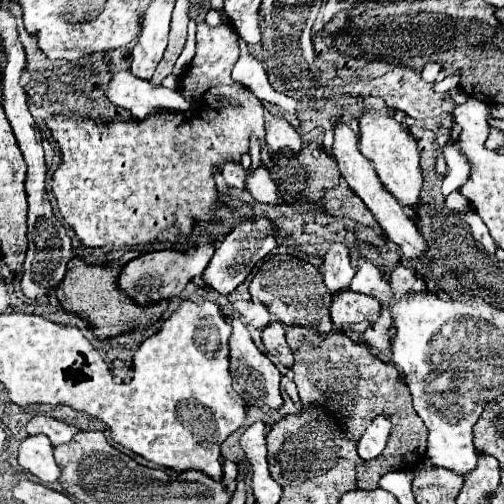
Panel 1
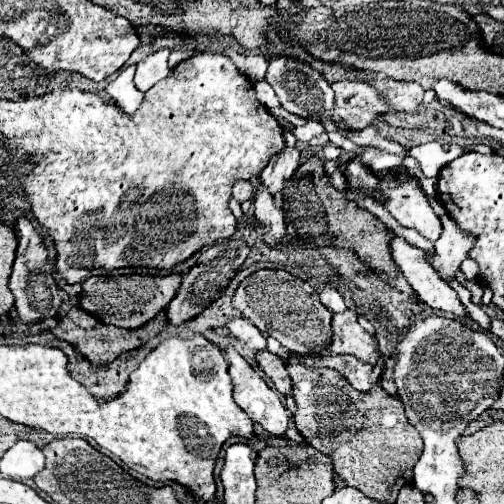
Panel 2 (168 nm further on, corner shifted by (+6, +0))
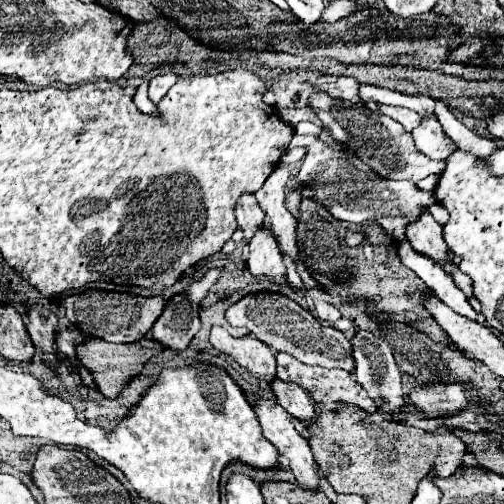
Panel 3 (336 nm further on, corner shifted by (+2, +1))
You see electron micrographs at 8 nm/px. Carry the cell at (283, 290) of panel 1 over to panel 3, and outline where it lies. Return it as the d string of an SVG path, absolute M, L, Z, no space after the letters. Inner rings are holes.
M254 293L242 297L226 311L226 321L232 327L246 327L256 339L270 345L274 351L284 351L304 365L318 365L326 369L344 369L352 373L352 343L334 327L324 327L308 309L278 293Z

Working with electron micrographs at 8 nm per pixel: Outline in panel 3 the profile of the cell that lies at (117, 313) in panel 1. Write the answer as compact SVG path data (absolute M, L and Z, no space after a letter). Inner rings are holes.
M144 337L136 343L106 343L102 339L86 339L84 345L80 345L76 349L76 355L80 359L80 363L92 373L100 393L108 399L116 399L120 395L120 391L134 379L140 375L144 363L148 363L150 359L154 359L164 347L158 345L156 341L152 341L150 337Z

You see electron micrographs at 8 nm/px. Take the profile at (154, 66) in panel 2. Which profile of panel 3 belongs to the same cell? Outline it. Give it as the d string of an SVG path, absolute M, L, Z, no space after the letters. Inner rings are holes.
M166 73L166 75L158 75L150 81L150 89L148 89L148 95L154 103L160 103L164 93L168 93L168 89L178 81L178 77L174 73Z

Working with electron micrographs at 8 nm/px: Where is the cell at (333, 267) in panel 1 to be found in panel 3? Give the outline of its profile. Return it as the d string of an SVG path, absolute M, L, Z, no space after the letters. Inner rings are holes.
M316 301L314 303L314 315L320 319L320 321L326 321L326 323L334 323L340 319L340 311L330 305L330 303L324 303L324 301Z

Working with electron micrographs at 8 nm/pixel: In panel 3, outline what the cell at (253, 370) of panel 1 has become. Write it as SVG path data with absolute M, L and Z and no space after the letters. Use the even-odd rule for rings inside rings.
M258 399L258 405L254 407L254 413L264 429L264 437L278 449L280 457L282 457L282 463L288 465L288 469L294 473L296 481L300 483L302 489L308 489L308 491L318 491L320 489L320 479L318 479L318 471L314 467L314 459L312 459L312 449L308 445L308 441L304 437L300 437L290 421L290 415L272 399Z

